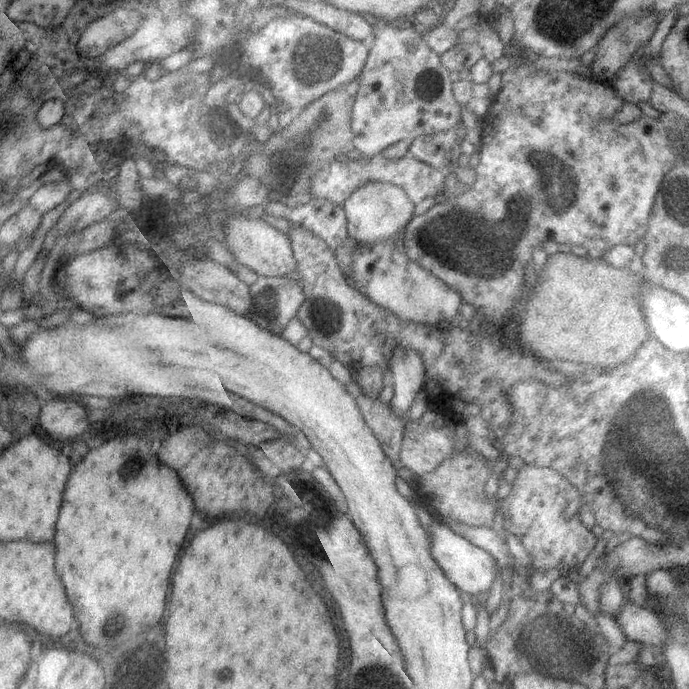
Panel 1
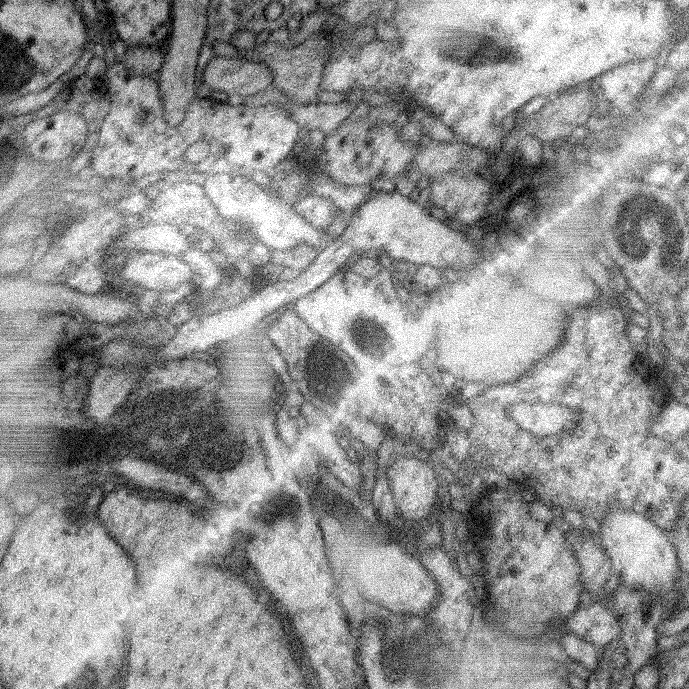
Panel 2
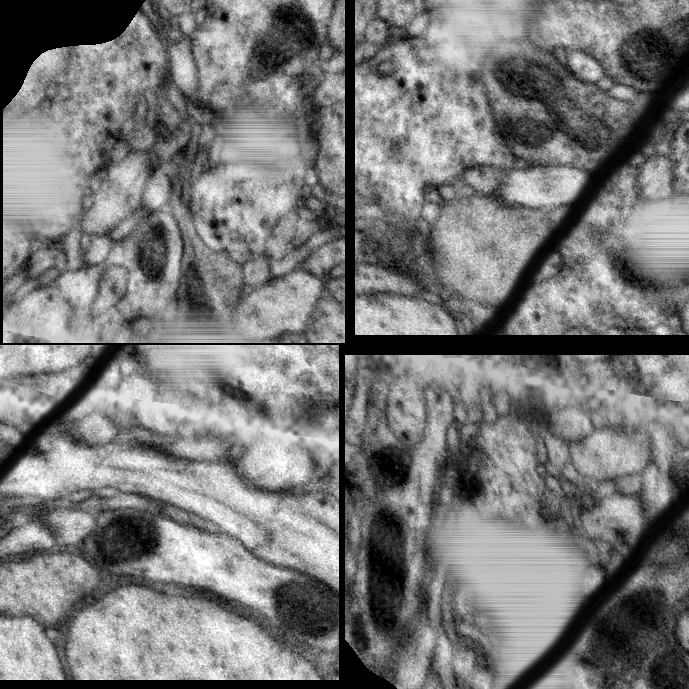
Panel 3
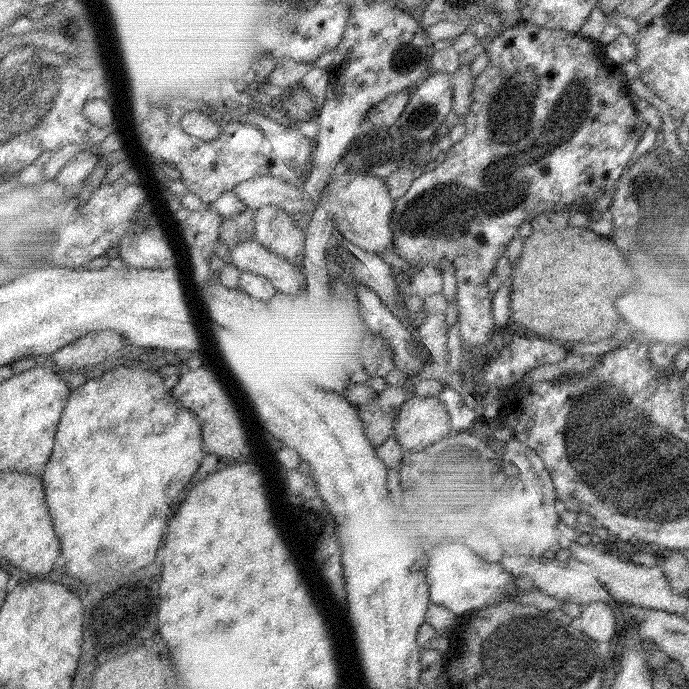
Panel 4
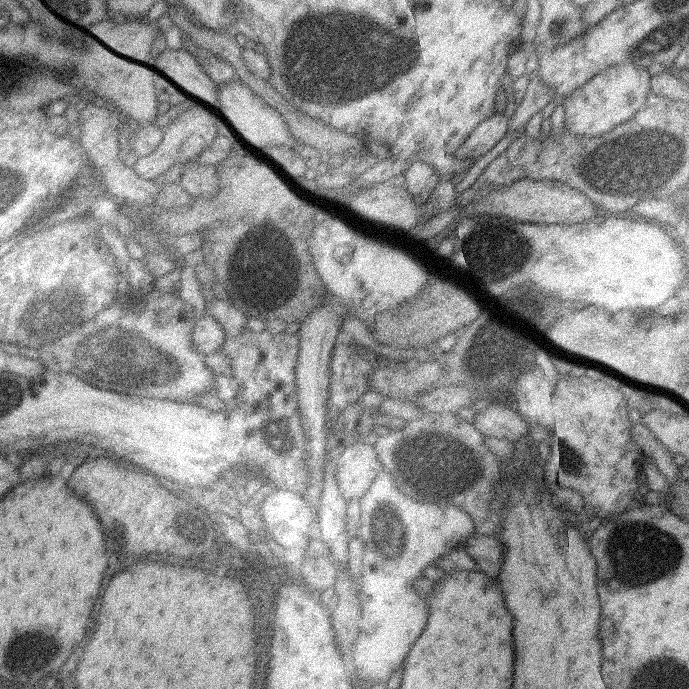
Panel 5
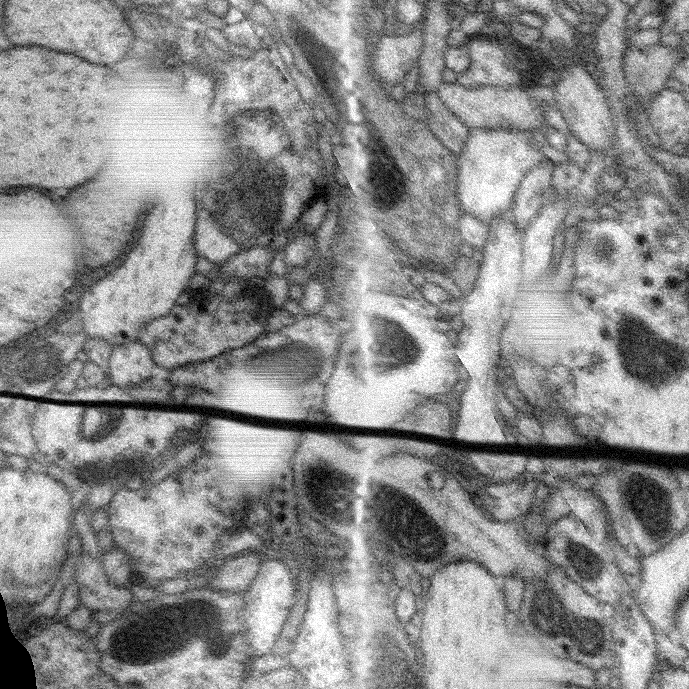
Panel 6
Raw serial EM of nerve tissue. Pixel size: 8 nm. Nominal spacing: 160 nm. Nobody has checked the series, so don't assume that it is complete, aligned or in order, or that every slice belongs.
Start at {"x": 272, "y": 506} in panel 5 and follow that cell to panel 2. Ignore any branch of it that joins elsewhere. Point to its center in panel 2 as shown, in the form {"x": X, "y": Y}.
{"x": 389, "y": 577}

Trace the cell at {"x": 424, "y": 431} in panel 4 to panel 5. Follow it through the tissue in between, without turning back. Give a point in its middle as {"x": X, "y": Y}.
{"x": 356, "y": 468}

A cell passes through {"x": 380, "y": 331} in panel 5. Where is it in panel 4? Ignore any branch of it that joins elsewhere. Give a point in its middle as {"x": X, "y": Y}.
{"x": 563, "y": 288}

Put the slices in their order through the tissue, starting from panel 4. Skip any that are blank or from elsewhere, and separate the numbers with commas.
4, 1, 3, 2, 6, 5

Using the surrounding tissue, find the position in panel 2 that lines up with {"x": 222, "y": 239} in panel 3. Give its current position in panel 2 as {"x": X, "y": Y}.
{"x": 325, "y": 163}

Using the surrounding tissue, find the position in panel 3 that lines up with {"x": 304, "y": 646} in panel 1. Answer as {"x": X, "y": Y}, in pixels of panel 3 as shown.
{"x": 229, "y": 645}

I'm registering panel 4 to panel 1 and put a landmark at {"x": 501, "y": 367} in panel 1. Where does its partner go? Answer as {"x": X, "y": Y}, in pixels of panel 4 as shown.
{"x": 476, "y": 338}

